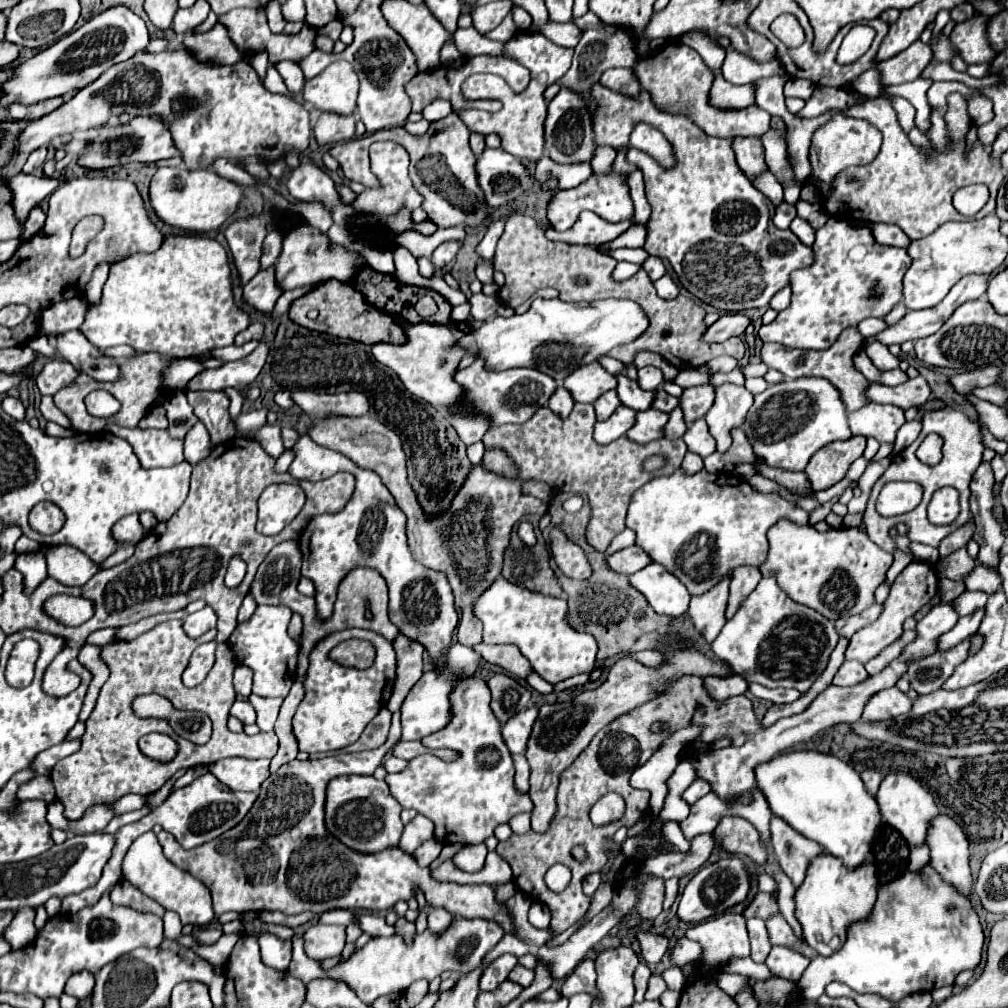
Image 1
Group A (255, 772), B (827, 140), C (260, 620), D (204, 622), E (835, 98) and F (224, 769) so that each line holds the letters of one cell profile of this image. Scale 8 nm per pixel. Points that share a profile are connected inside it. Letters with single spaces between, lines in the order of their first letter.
A F
B
C
D
E

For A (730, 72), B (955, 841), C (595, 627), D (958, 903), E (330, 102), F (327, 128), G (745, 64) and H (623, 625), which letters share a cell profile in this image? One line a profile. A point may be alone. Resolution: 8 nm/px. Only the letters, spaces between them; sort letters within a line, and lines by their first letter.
A G
B
C H
D
E
F

